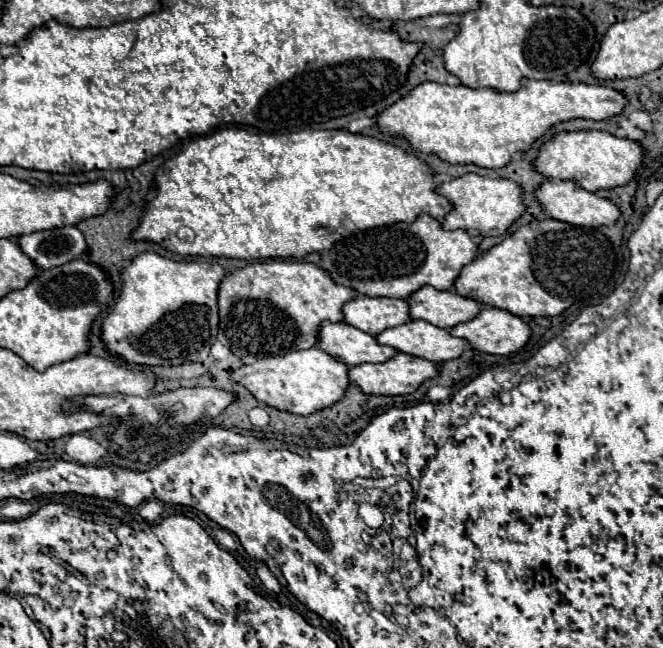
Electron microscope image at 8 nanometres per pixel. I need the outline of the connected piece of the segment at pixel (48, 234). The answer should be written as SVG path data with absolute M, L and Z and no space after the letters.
M75 226L23 234L15 242L39 270L63 266L75 258L83 258L87 252L83 234Z

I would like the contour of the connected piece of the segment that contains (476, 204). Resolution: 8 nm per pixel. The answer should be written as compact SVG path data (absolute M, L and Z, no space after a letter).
M465 174L439 184L437 194L445 196L451 202L451 212L443 218L443 228L461 228L469 232L471 238L501 236L525 212L525 206L521 204L519 186L505 178L483 178L477 174Z

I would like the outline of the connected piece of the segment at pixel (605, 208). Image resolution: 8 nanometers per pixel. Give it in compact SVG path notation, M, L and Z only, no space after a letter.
M547 180L537 188L537 202L543 208L543 214L547 218L555 218L559 222L567 222L573 226L585 226L585 228L597 228L597 226L611 226L619 218L619 208L593 192L587 192L579 188L575 182L563 182L563 180Z

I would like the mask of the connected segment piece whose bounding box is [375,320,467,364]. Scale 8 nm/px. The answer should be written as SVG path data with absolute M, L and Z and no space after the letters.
M411 320L401 326L387 328L375 338L383 346L391 346L397 352L411 354L435 364L459 358L467 344L463 338L455 338L449 334L449 330L437 328L425 320Z

